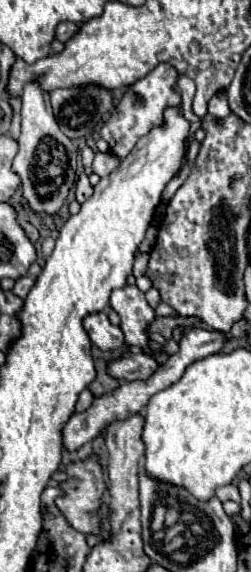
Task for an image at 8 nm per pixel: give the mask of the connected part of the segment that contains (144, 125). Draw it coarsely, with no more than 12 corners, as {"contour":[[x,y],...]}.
{"contour":[[158,64],[126,88],[100,128],[126,158],[180,104],[174,66]]}

